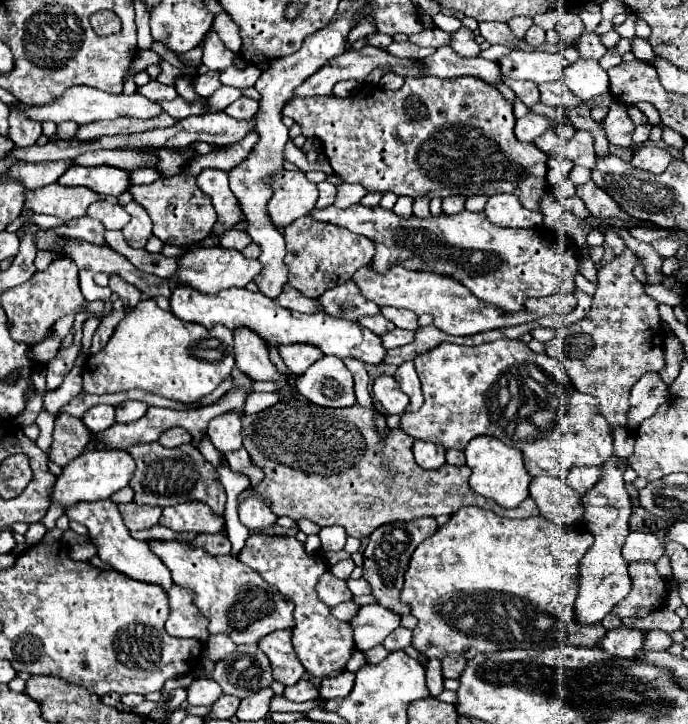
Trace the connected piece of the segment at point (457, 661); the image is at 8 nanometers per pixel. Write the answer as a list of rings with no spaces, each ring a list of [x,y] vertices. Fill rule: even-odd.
[[[449,655],[449,657],[445,657],[443,661],[443,677],[449,677],[449,679],[459,679],[459,675],[461,675],[461,671],[465,669],[465,659],[463,657],[459,657],[459,655]]]

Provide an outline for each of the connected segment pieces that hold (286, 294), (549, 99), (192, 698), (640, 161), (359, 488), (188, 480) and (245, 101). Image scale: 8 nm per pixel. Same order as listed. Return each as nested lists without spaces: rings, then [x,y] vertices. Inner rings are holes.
[[[287,283],[283,285],[283,291],[275,299],[275,303],[283,305],[285,309],[293,309],[293,311],[301,311],[301,313],[317,313],[319,311],[319,305],[315,303],[315,299],[301,295],[297,289],[293,289]]]
[[[555,81],[549,89],[547,85],[539,85],[539,91],[541,91],[541,103],[545,105],[553,105],[553,107],[577,107],[581,101],[567,89],[567,85],[563,81]]]
[[[195,679],[187,687],[187,703],[197,707],[197,705],[211,705],[223,695],[221,687],[211,681],[211,679]]]
[[[643,143],[635,149],[631,165],[649,173],[663,173],[663,169],[669,165],[671,161],[671,153],[659,145],[653,143]]]
[[[301,395],[295,399],[279,399],[273,407],[263,413],[245,415],[243,417],[243,445],[251,457],[251,463],[259,467],[265,477],[253,487],[255,495],[259,495],[271,511],[279,517],[289,517],[293,521],[309,519],[319,527],[339,525],[347,531],[349,537],[369,537],[377,527],[395,521],[415,521],[421,517],[437,517],[437,515],[453,515],[461,507],[477,505],[483,509],[491,509],[497,515],[505,517],[539,517],[539,509],[533,499],[527,497],[519,507],[507,511],[507,507],[499,507],[493,499],[483,495],[475,495],[469,487],[469,467],[453,467],[443,465],[437,471],[421,469],[413,459],[413,441],[403,431],[391,431],[391,441],[381,443],[375,425],[373,411],[365,407],[345,407],[345,409],[327,409],[313,403],[307,403]]]
[[[153,441],[153,443],[133,445],[127,451],[133,455],[137,463],[135,475],[129,483],[135,491],[135,503],[169,507],[169,505],[179,505],[185,501],[201,501],[201,503],[207,503],[215,515],[225,517],[227,495],[223,491],[223,485],[217,479],[215,467],[199,453],[197,447],[187,443],[181,447],[169,449]]]
[[[239,97],[225,109],[225,113],[235,119],[251,119],[257,113],[257,109],[259,109],[259,101],[249,97]]]

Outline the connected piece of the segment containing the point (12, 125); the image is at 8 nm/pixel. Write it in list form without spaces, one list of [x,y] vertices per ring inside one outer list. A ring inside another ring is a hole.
[[[11,109],[9,115],[9,139],[17,147],[31,147],[35,145],[37,137],[43,133],[41,123],[27,117],[21,109]]]

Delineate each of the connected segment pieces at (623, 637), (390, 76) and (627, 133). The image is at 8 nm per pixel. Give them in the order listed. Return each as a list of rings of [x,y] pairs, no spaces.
[[[625,627],[609,631],[597,643],[597,649],[607,651],[609,655],[615,655],[615,657],[637,657],[637,653],[641,651],[641,647],[643,647],[643,635],[641,635],[641,631],[637,631],[637,629],[625,629]]]
[[[387,71],[387,73],[381,77],[379,85],[381,85],[383,89],[399,89],[399,87],[403,85],[403,77],[397,75],[397,73],[393,73],[393,71]]]
[[[611,103],[609,113],[605,117],[603,129],[607,133],[607,139],[611,145],[617,147],[629,147],[633,143],[633,129],[635,123],[629,119],[629,115],[625,113],[625,105],[623,103]]]

